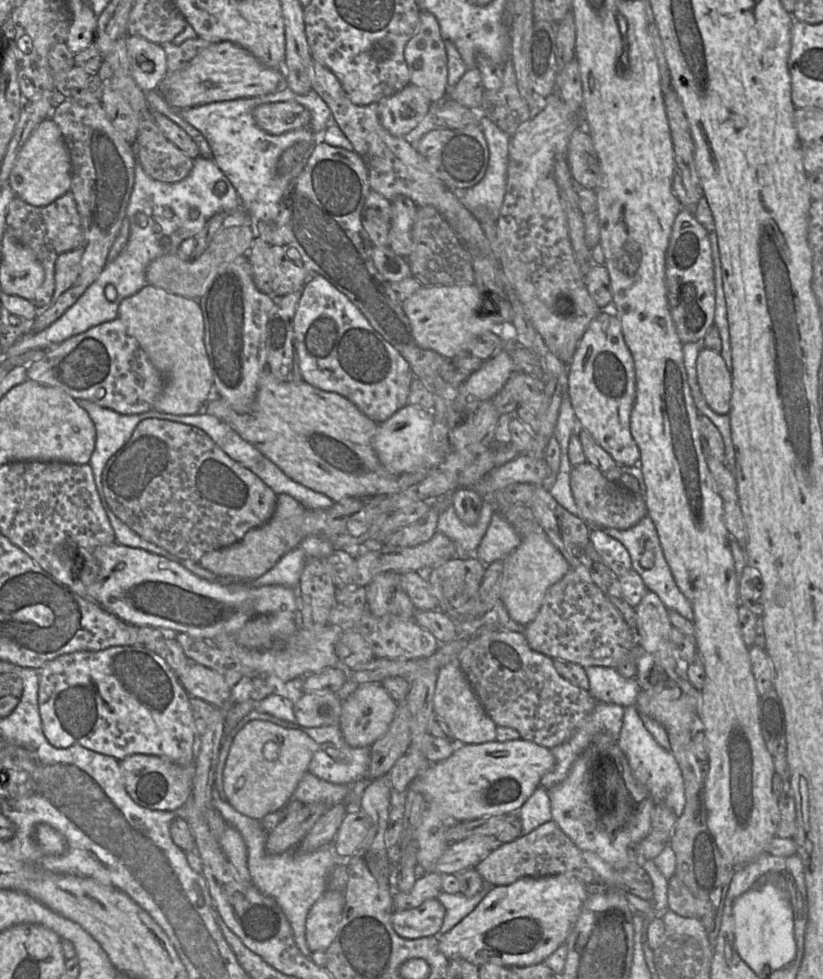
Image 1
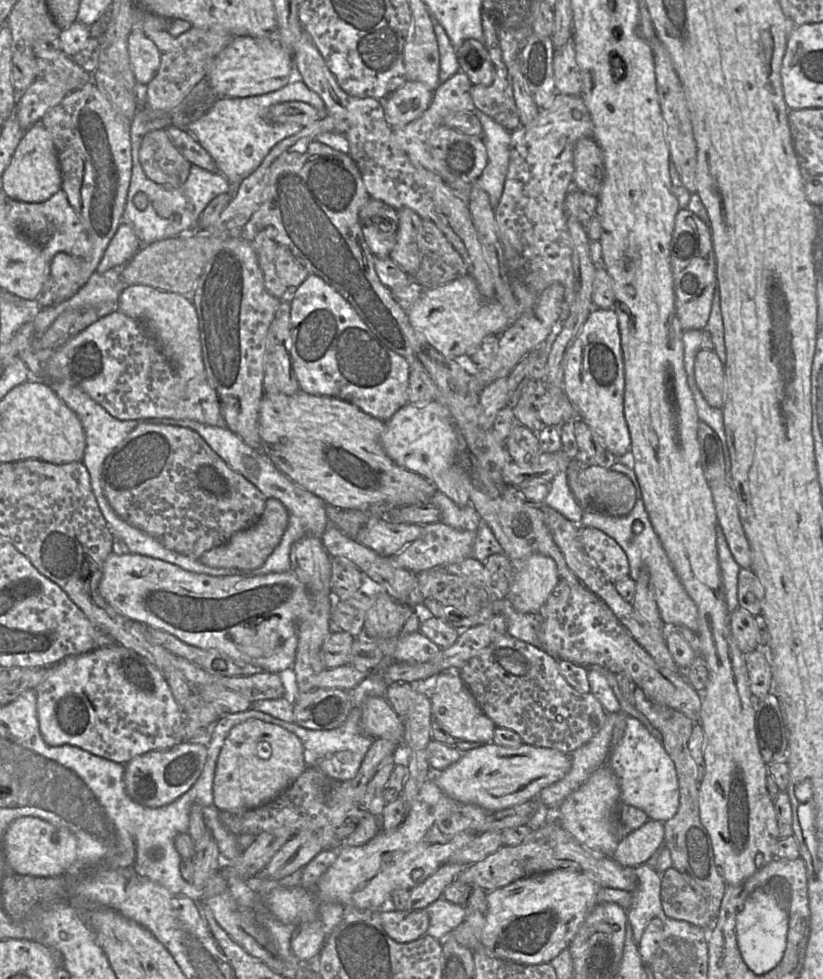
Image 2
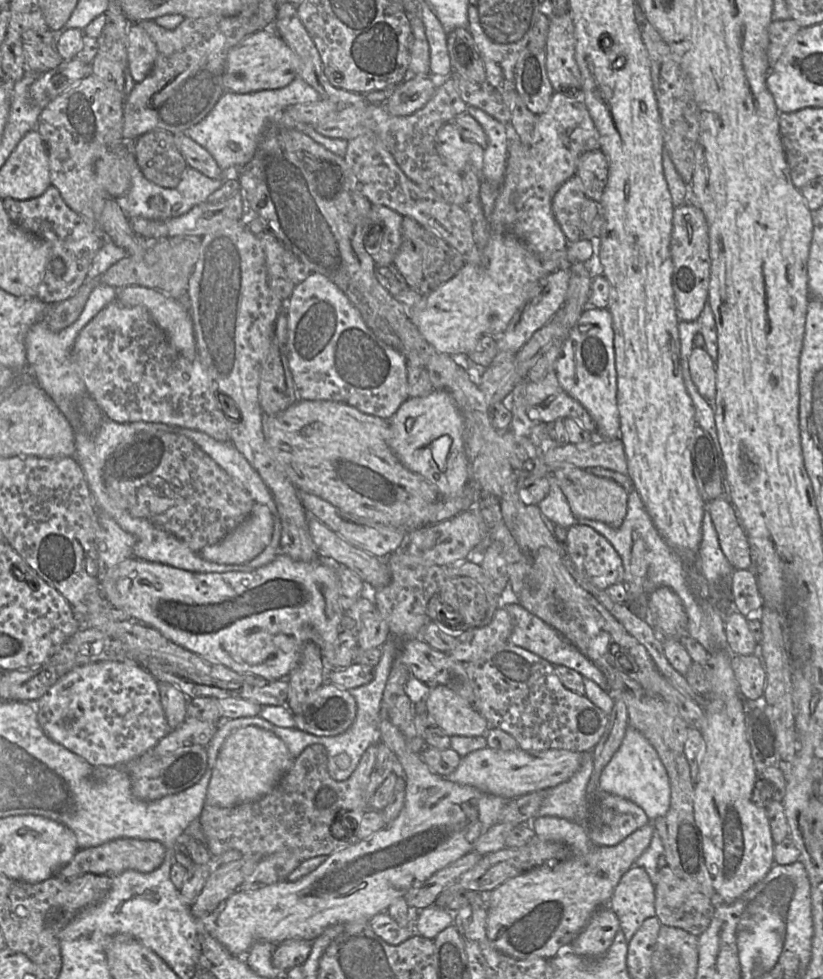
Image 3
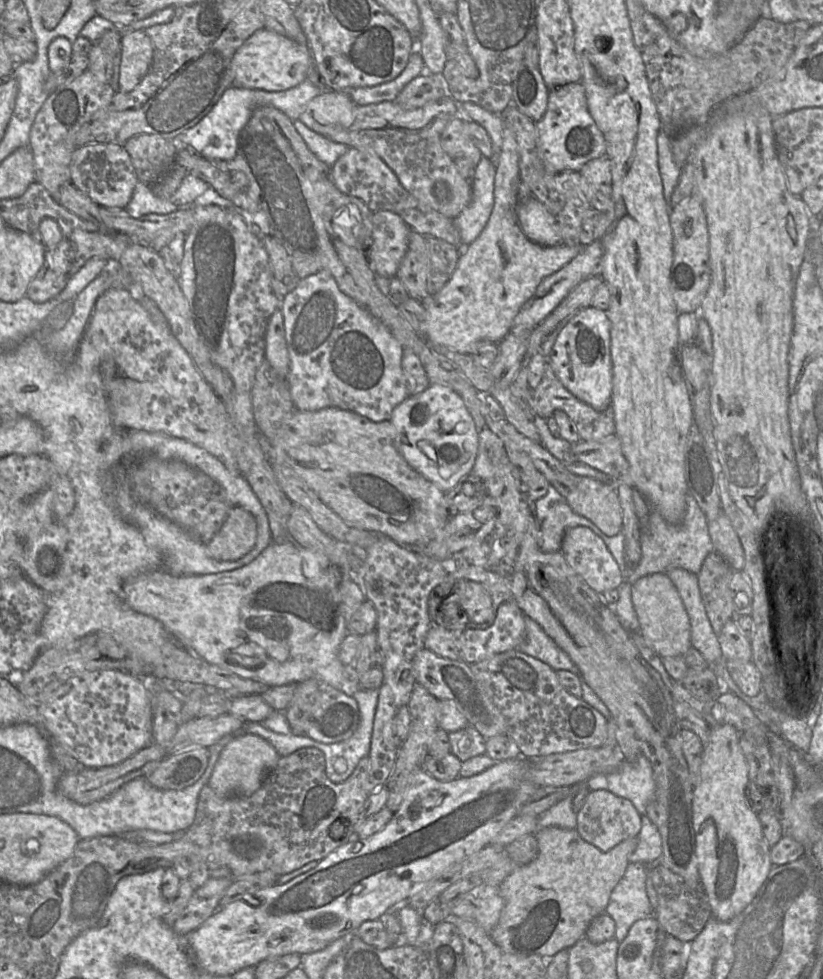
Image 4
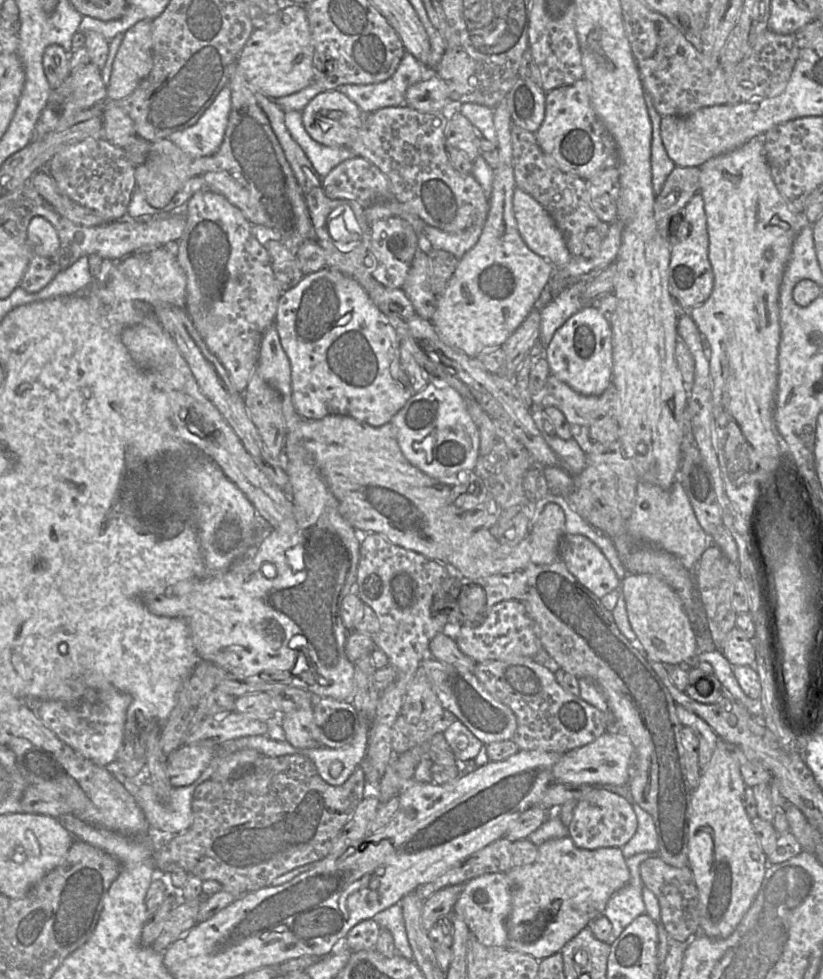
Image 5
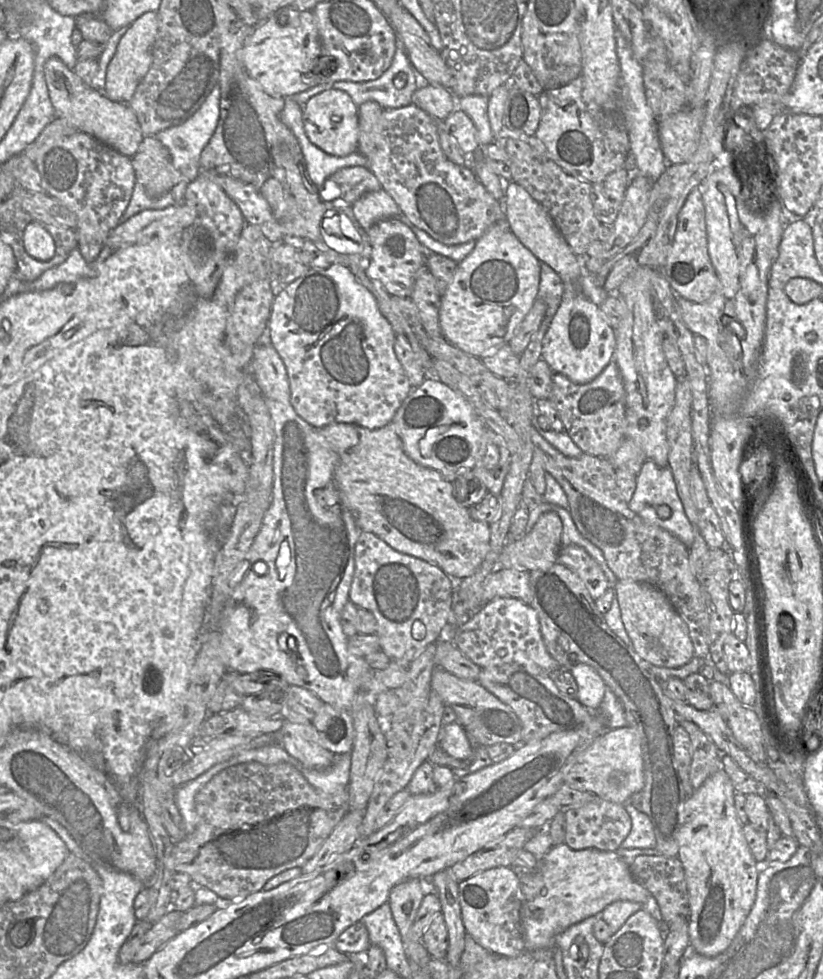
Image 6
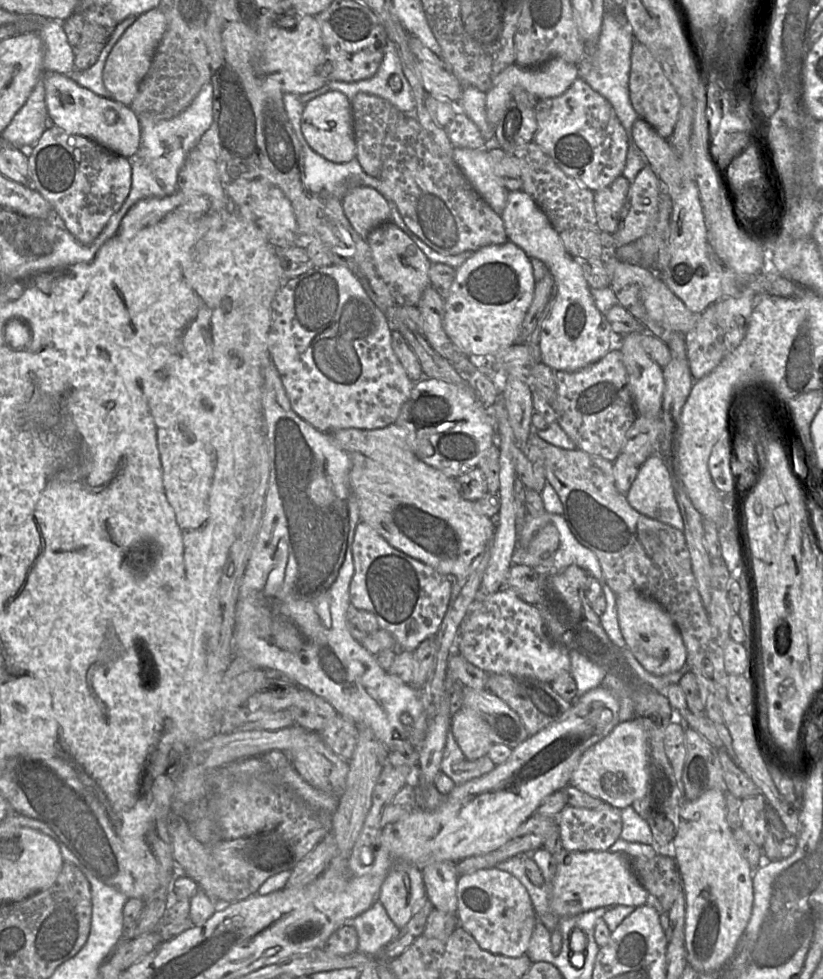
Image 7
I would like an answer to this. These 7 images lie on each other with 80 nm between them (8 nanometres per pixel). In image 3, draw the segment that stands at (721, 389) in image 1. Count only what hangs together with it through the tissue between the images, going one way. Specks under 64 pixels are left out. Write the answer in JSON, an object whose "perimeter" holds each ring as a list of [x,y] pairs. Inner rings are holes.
{"perimeter":[[[694,347],[689,356],[689,370],[698,392],[713,402],[716,396],[716,365],[704,348]]]}

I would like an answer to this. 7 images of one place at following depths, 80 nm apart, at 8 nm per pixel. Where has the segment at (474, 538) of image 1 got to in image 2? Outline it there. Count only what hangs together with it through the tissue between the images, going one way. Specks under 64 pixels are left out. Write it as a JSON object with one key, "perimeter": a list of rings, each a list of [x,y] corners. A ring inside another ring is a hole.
{"perimeter":[[[436,492],[432,498],[432,503],[440,511],[440,521],[453,528],[477,532],[483,523],[474,507],[471,505],[458,506],[441,492]]]}

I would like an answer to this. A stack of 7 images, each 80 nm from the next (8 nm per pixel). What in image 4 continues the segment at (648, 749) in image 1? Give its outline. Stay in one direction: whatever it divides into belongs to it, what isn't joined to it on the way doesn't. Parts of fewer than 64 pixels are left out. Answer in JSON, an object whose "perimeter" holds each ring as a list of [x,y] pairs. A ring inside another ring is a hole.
{"perimeter":[[[644,756],[632,762],[624,760],[615,771],[595,775],[585,783],[591,791],[607,790],[628,799],[640,815],[646,814],[656,789],[651,763]]]}

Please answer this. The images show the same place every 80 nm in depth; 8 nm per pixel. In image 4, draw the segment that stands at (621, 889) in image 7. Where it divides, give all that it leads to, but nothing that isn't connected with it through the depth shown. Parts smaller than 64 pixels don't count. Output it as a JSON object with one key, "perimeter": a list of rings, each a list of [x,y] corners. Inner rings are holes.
{"perimeter":[[[551,826],[534,835],[538,842],[535,859],[529,864],[518,866],[498,887],[504,907],[490,936],[508,953],[551,959],[559,951],[569,949],[584,937],[591,922],[605,912],[611,893],[624,876],[629,856],[637,847],[638,841],[637,837],[629,838],[604,852],[586,842],[576,829]]]}

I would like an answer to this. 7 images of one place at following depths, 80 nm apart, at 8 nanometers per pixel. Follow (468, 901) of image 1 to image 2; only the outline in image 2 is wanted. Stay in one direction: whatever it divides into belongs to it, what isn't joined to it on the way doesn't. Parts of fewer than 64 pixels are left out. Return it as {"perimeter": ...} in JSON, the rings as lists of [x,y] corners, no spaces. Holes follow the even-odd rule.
{"perimeter":[[[440,897],[425,908],[429,916],[426,934],[437,940],[443,940],[465,919],[465,910],[461,905],[453,904]]]}

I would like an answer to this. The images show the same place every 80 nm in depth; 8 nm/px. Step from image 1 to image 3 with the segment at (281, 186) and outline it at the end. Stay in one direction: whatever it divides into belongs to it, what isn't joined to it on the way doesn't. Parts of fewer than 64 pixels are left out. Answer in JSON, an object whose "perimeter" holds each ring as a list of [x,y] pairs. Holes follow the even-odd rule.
{"perimeter":[[[299,77],[280,89],[247,94],[226,91],[209,113],[184,133],[206,149],[222,171],[230,167],[244,167],[252,159],[267,127],[300,130],[301,125],[306,125],[299,124],[285,113],[288,106],[313,103],[319,99],[318,92]]]}

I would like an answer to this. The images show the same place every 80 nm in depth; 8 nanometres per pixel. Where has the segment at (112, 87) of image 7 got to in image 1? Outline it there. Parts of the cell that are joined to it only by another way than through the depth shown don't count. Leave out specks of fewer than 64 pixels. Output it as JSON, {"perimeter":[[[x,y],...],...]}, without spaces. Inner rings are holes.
{"perimeter":[[[127,36],[131,74],[144,92],[157,91],[167,75],[166,55],[161,45],[138,36]]]}

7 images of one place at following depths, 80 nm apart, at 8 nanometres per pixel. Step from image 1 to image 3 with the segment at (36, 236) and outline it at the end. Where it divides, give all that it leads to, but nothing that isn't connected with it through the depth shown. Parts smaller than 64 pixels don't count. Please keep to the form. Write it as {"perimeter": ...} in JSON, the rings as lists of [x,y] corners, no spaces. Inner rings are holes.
{"perimeter":[[[50,185],[50,186],[47,188],[47,190],[46,190],[42,195],[40,195],[40,196],[38,196],[38,197],[36,197],[36,198],[32,198],[32,199],[28,199],[28,200],[4,199],[4,200],[3,200],[3,206],[4,206],[4,208],[5,208],[6,212],[7,212],[7,214],[8,214],[8,216],[10,217],[10,219],[11,219],[16,225],[18,225],[19,227],[23,228],[24,230],[26,230],[26,231],[28,231],[28,232],[34,234],[34,235],[36,235],[36,236],[42,238],[42,239],[45,240],[45,241],[47,242],[47,244],[49,245],[49,248],[50,248],[50,259],[51,259],[51,261],[49,261],[49,263],[47,263],[47,266],[46,266],[46,268],[45,268],[43,278],[42,278],[42,280],[41,280],[41,283],[40,283],[40,285],[39,285],[39,287],[38,287],[38,290],[37,290],[37,293],[36,293],[37,298],[38,298],[39,300],[41,300],[42,302],[46,303],[46,304],[58,304],[58,303],[64,301],[64,300],[68,299],[69,297],[71,297],[71,296],[82,286],[82,284],[85,282],[86,277],[87,277],[87,272],[88,272],[88,270],[89,270],[89,268],[90,268],[90,266],[91,266],[91,263],[92,263],[92,261],[93,261],[95,255],[97,254],[97,252],[98,252],[99,249],[101,248],[101,246],[104,244],[104,241],[106,240],[105,237],[102,235],[102,233],[101,233],[101,232],[99,231],[99,229],[97,228],[97,226],[96,226],[96,224],[95,224],[95,222],[94,222],[94,219],[88,219],[88,218],[82,216],[81,214],[75,212],[74,210],[72,210],[69,206],[67,206],[67,204],[65,203],[65,201],[63,200],[62,196],[61,196],[59,190],[58,190],[56,187],[52,186],[52,185]],[[55,258],[61,258],[61,259],[64,261],[65,265],[66,265],[66,271],[65,271],[65,273],[64,273],[64,275],[63,275],[62,277],[57,277],[57,276],[52,272],[51,262],[52,262],[52,260],[54,260]]]}

